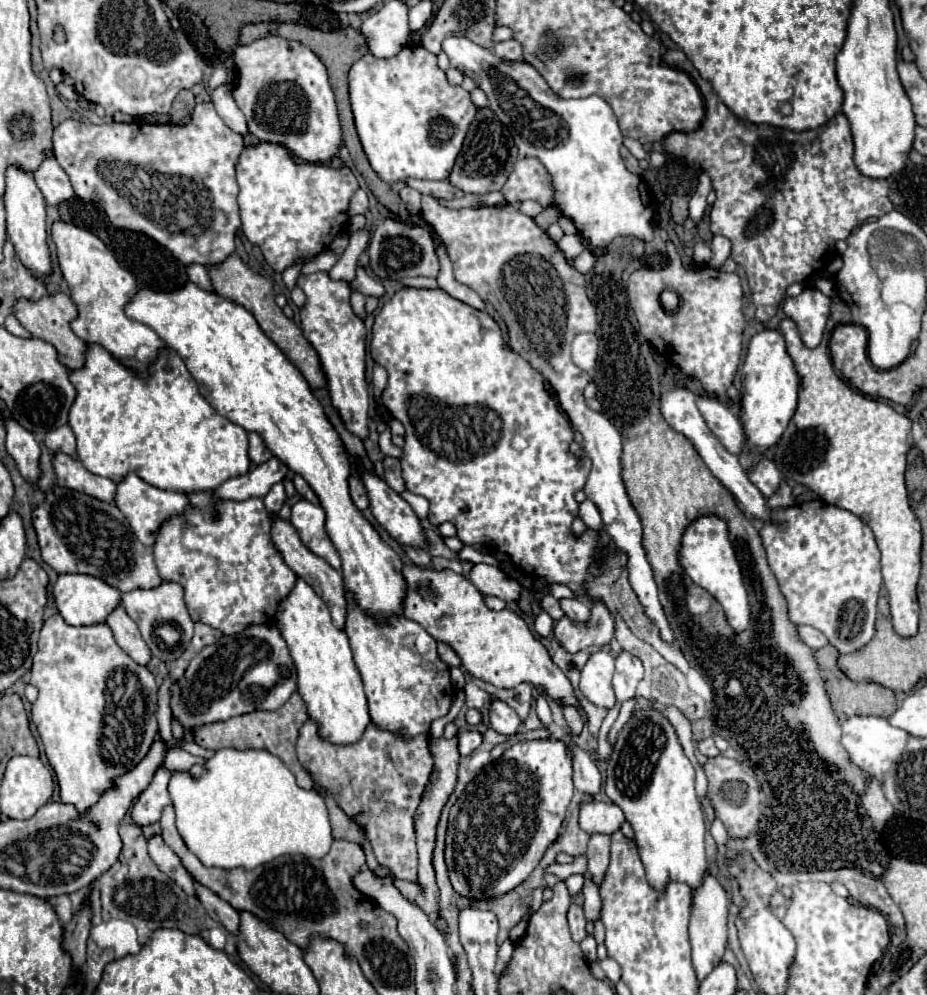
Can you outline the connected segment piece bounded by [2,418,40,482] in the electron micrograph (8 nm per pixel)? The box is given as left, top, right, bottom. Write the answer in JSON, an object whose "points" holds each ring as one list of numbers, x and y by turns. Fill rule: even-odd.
{"points":[[2,418,6,426,6,450,14,458,20,474,36,482,40,476,38,470,38,458,40,458,40,446,34,440,34,434,22,428,14,418]]}

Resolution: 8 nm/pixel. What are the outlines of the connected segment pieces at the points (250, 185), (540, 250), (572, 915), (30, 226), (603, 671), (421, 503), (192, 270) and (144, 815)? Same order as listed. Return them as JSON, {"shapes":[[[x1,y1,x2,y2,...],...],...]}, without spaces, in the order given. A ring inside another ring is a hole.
{"shapes":[[[258,142,254,146,244,146,244,150,240,152,236,162,236,176,240,184,238,206,242,218,242,232,252,244,262,250,266,262,276,272,284,272,296,262,310,262,320,252,328,250,332,242,348,230,348,204,358,190,358,180,348,166,334,168,328,164,298,162,284,144]],[[424,196,422,216,444,242,456,280,476,290,482,300,492,302,494,310,508,326,512,344,510,348,550,380,560,408,566,412,572,426,582,434,584,452,592,460,592,470,584,492,598,506,614,546,628,556,628,580,644,608,644,614,654,622,660,638,672,646,674,632,658,600,658,586,642,546,642,524,620,476,620,432,602,412,588,408,582,392,590,382,590,374,578,368,570,356,570,344,574,336,580,332,592,332,598,326,596,308,586,296,584,274,566,262,560,248,540,226,536,226,530,216,522,214,510,204,448,210,432,196]],[[572,904,570,910,568,910,568,924,570,924,570,934,572,934,572,940,574,942,580,942,584,936,586,936,586,920,584,920,584,914,582,914,582,908,578,904]],[[12,164,6,170,6,192,4,192,4,206,6,206,6,222,8,222,8,238,16,248,18,258,22,264,40,278,52,272,48,244,46,244,46,202,42,192,38,190,34,176,20,166]],[[608,650,592,652,580,672,580,690,596,706,614,706,614,656]],[[404,490,400,496,412,506,412,510,418,514,420,520,426,518,426,514,428,514,428,502,426,502,426,498,416,496,416,494,410,494,410,490]],[[188,264,188,266,186,266,186,274,188,274,188,278,190,278,194,284,202,286,204,290,212,290,210,278,208,278,208,274,206,274,206,270,204,270,202,264]],[[160,766,154,774,154,780,150,786,138,796,138,800,132,806,132,818,140,826,148,826,158,822,162,808,170,804,170,792,168,792,168,782,174,776,172,770]]]}

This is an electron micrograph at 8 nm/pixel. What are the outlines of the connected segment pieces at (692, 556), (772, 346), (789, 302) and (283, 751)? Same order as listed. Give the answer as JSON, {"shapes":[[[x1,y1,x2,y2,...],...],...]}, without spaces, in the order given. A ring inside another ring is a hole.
{"shapes":[[[704,514,704,516,698,516,696,520,692,520,682,534,678,558,680,558,680,564,686,572,686,576,690,576,690,580,696,586,710,592,712,598,722,604,722,610,726,614,730,628,736,634,744,632,750,626,752,608,750,608,748,592,744,588,742,570,738,566,736,552,734,552,734,546,730,542,730,532,728,532,726,520,718,514]],[[764,328,750,340,742,374,744,374,744,388,742,388,740,418,744,422,746,440,748,446,756,448,758,452,766,452,772,444,780,440,790,418,794,416,800,386,800,378,794,370,792,358,786,352,784,336,780,334,780,330]],[[804,288,802,294,786,298,782,308,798,324,802,342,810,348,818,346,830,316,830,298,816,288]],[[294,692,290,696,290,700,274,710,274,712,250,712,250,714,242,714,242,716,234,716,228,718,224,722,212,722,212,724,204,724,202,728,196,728,192,732,194,742,204,746,204,748,212,748,212,750,220,750,220,748,236,748,236,750,268,750,270,754,274,754,276,758,280,758,286,768,296,776,296,782,300,788,310,790,314,786,312,778,306,774,306,770,300,766,298,756,296,756,296,742,300,736,300,728,304,724,304,720,308,718,306,712,306,702,302,700,302,696,298,692]]]}

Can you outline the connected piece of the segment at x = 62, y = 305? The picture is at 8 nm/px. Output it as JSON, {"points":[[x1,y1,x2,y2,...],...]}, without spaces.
{"points":[[56,292,50,296,44,296,40,300,28,300,28,298,18,298,14,302,14,316,18,318,18,322,34,336,34,338,42,338,46,342,50,342,56,352,58,352,58,360,74,370,80,368,84,364,84,350,86,350,86,342,82,342,72,330,70,330,70,320,76,318,76,306,70,300,68,294]]}

